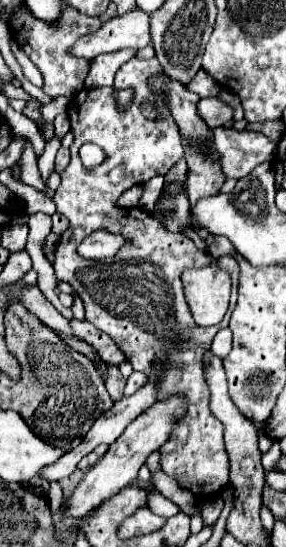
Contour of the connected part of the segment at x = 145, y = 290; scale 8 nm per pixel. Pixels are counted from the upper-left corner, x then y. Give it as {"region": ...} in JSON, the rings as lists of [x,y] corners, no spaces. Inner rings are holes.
{"region":[[[131,58],[129,62],[125,62],[117,74],[115,74],[115,82],[111,88],[83,88],[83,92],[79,92],[71,104],[69,104],[69,118],[71,118],[71,132],[75,134],[75,142],[71,146],[71,162],[69,166],[61,172],[61,184],[53,196],[57,210],[61,214],[65,214],[69,218],[69,228],[61,234],[59,242],[57,242],[57,250],[55,250],[55,278],[61,282],[69,282],[77,296],[83,300],[85,304],[85,316],[87,322],[91,322],[95,328],[99,328],[101,332],[109,334],[115,344],[123,350],[125,358],[133,364],[135,370],[143,372],[149,376],[153,362],[161,362],[165,366],[165,374],[159,378],[157,384],[157,402],[163,402],[165,398],[171,396],[181,396],[187,402],[187,410],[185,416],[179,418],[175,422],[175,428],[171,430],[171,436],[167,438],[167,442],[159,448],[161,452],[161,460],[159,460],[159,468],[171,476],[173,480],[179,482],[179,486],[183,490],[193,492],[197,498],[201,498],[201,502],[207,502],[211,498],[215,498],[213,494],[219,494],[223,488],[229,486],[229,460],[227,460],[227,450],[223,444],[223,424],[221,420],[215,420],[215,416],[211,416],[209,410],[209,388],[205,382],[205,362],[203,362],[203,352],[207,352],[211,348],[213,336],[225,328],[229,324],[229,316],[235,308],[237,302],[237,280],[239,280],[239,264],[232,256],[226,255],[219,258],[219,266],[223,270],[227,270],[231,274],[233,286],[231,286],[231,302],[229,302],[229,310],[223,318],[223,322],[219,322],[217,326],[209,326],[209,328],[201,328],[193,322],[193,316],[189,312],[189,306],[185,302],[183,296],[183,284],[181,284],[181,272],[187,268],[201,268],[207,266],[211,262],[209,252],[199,250],[189,238],[185,238],[183,234],[177,232],[169,232],[159,220],[155,220],[149,212],[141,210],[141,208],[117,208],[115,200],[129,190],[131,186],[143,184],[147,180],[151,180],[157,174],[167,174],[169,168],[181,160],[181,156],[185,154],[181,150],[181,136],[179,136],[179,128],[175,124],[175,120],[171,118],[169,108],[165,106],[161,96],[155,96],[149,88],[147,88],[147,78],[153,74],[159,74],[161,66],[157,62],[157,58],[151,60],[139,60],[139,58]],[[131,88],[133,90],[133,100],[131,104],[121,112],[119,104],[115,100],[115,90],[125,90]],[[143,100],[153,100],[157,110],[161,112],[159,120],[149,122],[145,120],[145,116],[141,114],[141,102]],[[83,144],[97,144],[101,146],[109,158],[97,166],[97,168],[85,168],[81,158],[79,158],[79,148]],[[89,230],[107,230],[111,234],[121,234],[125,238],[125,244],[121,246],[119,254],[111,258],[111,266],[95,266],[97,260],[85,260],[77,254],[77,246],[89,236]],[[117,260],[133,260],[135,266],[117,266]]]}

